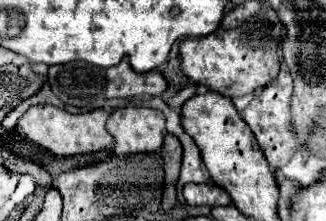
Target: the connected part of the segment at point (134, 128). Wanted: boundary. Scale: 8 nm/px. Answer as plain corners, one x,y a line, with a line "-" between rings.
123,106
109,116
107,132
115,140
117,156
157,152
165,138
165,116
153,108

